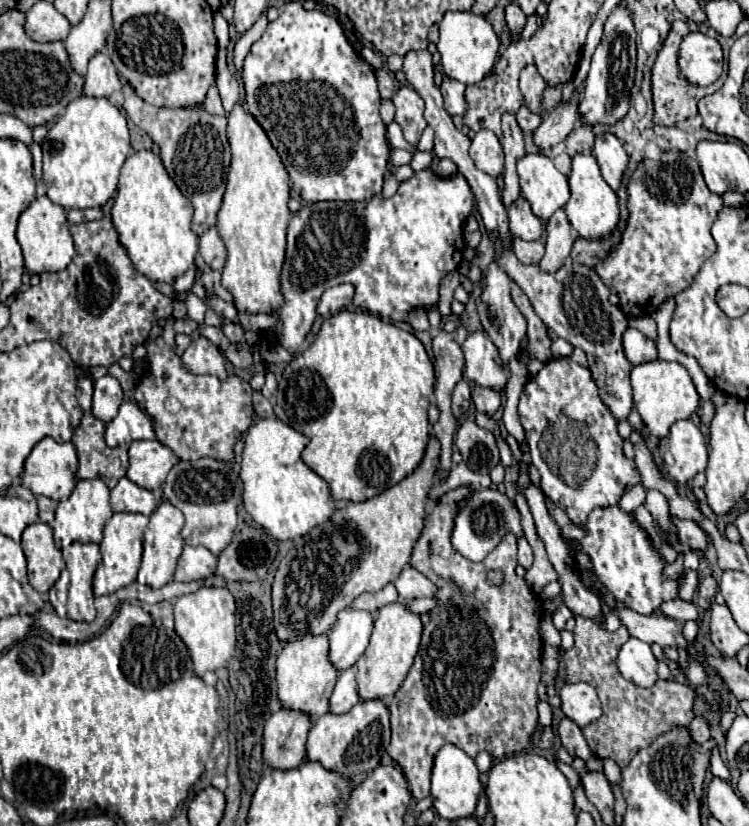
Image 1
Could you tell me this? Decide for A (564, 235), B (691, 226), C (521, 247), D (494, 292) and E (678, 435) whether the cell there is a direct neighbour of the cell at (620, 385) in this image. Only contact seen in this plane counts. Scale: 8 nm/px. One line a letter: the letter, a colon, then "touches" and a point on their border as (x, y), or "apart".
A: touches (556, 270)
B: touches (602, 280)
C: touches (519, 260)
D: touches (504, 271)
E: apart

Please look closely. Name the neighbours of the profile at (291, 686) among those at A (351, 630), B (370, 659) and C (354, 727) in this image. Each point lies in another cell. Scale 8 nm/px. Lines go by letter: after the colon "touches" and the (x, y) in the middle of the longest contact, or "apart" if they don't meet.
A: touches (329, 655)
B: apart
C: touches (321, 715)

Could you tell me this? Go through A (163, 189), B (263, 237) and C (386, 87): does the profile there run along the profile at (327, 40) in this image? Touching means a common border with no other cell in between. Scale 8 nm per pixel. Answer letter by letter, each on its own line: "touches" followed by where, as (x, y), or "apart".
A: apart
B: touches (271, 144)
C: touches (377, 85)

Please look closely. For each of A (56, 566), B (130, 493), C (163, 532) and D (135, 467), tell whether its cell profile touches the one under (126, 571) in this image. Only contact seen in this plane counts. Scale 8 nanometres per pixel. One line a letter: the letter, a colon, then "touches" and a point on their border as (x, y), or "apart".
A: apart
B: touches (132, 512)
C: touches (142, 549)
D: apart

